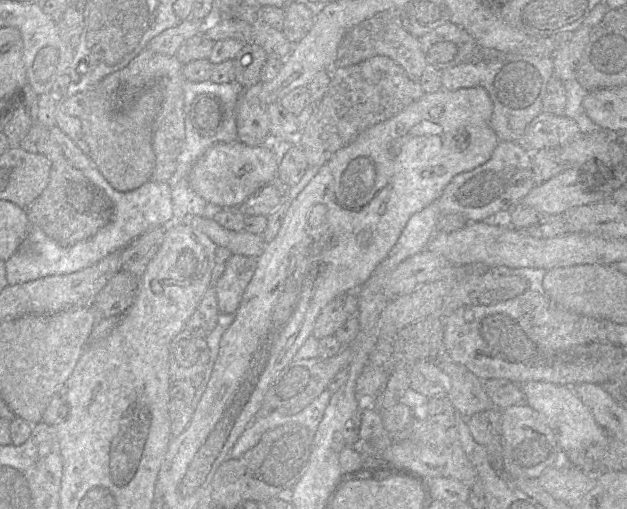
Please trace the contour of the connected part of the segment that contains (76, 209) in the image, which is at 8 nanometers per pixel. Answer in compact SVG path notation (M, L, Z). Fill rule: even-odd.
M41 124L33 125L19 148L29 153L43 155L51 163L48 185L25 209L30 224L38 226L59 245L70 247L93 237L111 220L114 212L112 200L68 161L48 128Z

